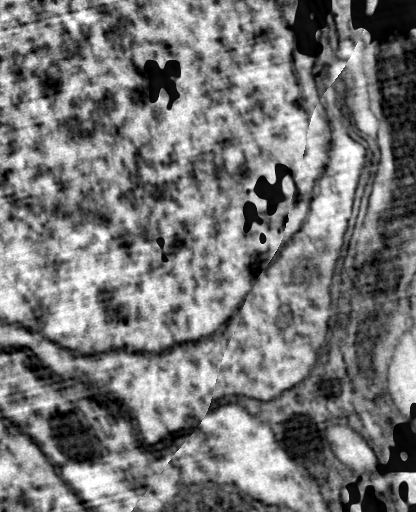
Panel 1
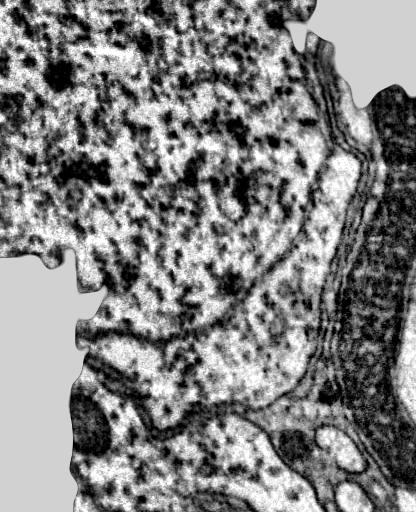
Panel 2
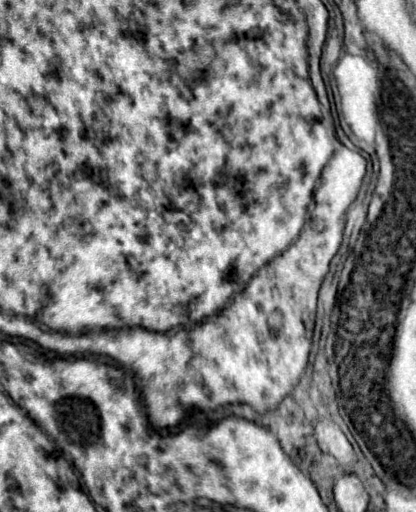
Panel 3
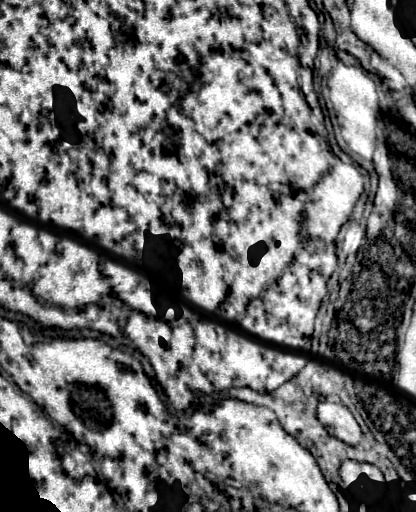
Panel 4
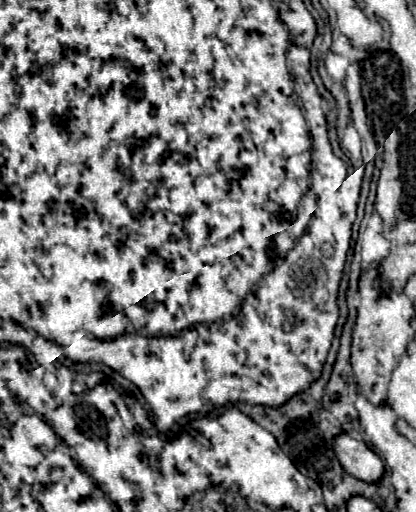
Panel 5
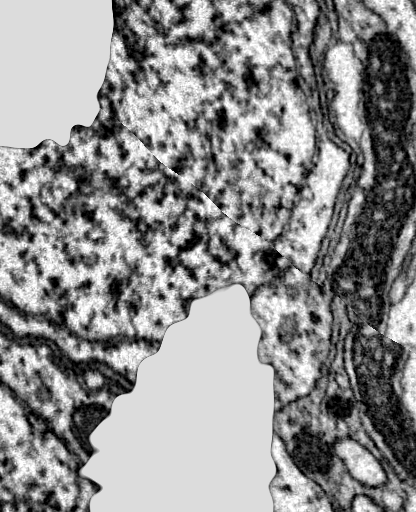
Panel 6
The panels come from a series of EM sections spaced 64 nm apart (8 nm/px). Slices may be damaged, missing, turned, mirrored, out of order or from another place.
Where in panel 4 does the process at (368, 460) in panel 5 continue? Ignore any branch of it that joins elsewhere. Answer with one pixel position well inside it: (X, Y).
(337, 420)

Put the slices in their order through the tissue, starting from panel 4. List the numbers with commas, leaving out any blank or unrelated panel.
4, 3, 2, 6, 1, 5

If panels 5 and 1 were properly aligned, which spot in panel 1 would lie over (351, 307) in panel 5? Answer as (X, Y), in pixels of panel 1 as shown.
(347, 303)

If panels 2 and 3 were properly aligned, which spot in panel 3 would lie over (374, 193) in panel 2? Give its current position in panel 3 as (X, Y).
(379, 192)

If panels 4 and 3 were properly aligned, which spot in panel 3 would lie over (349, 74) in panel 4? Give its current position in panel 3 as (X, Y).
(354, 63)

